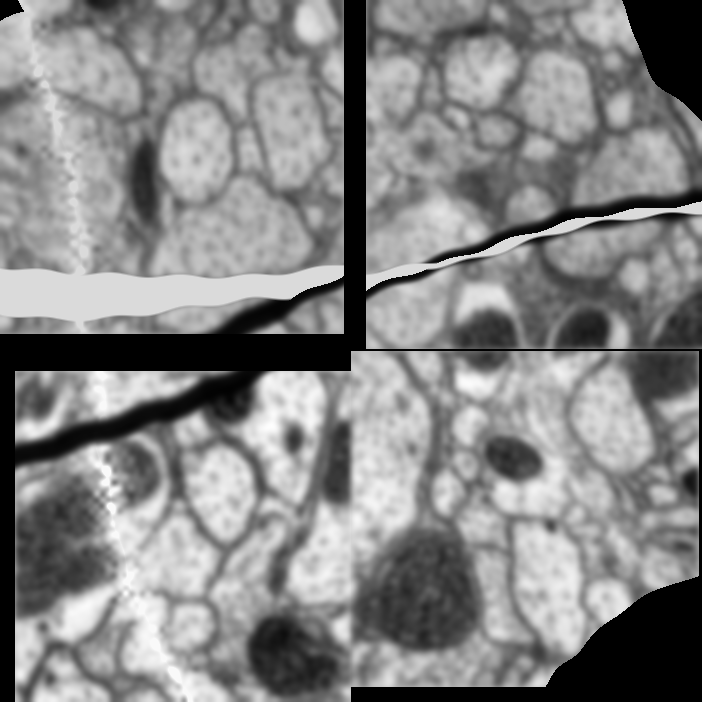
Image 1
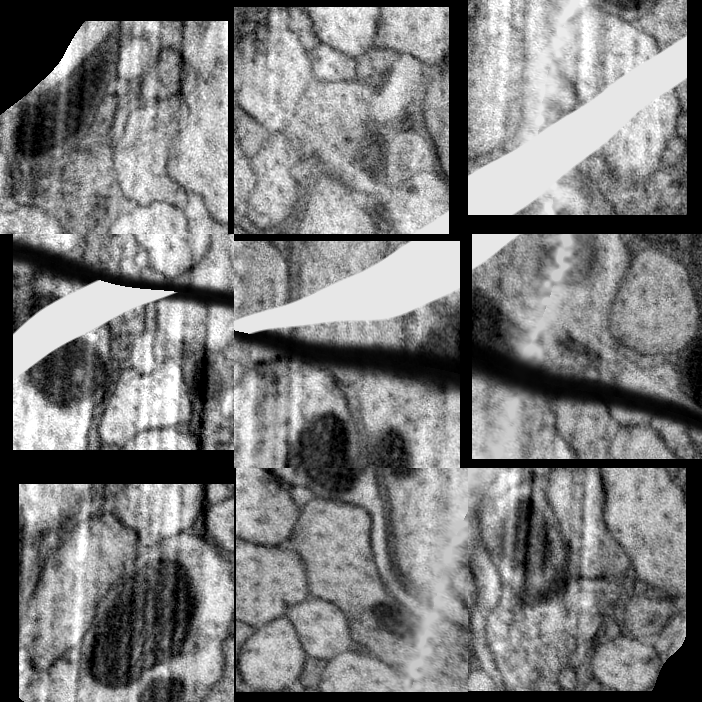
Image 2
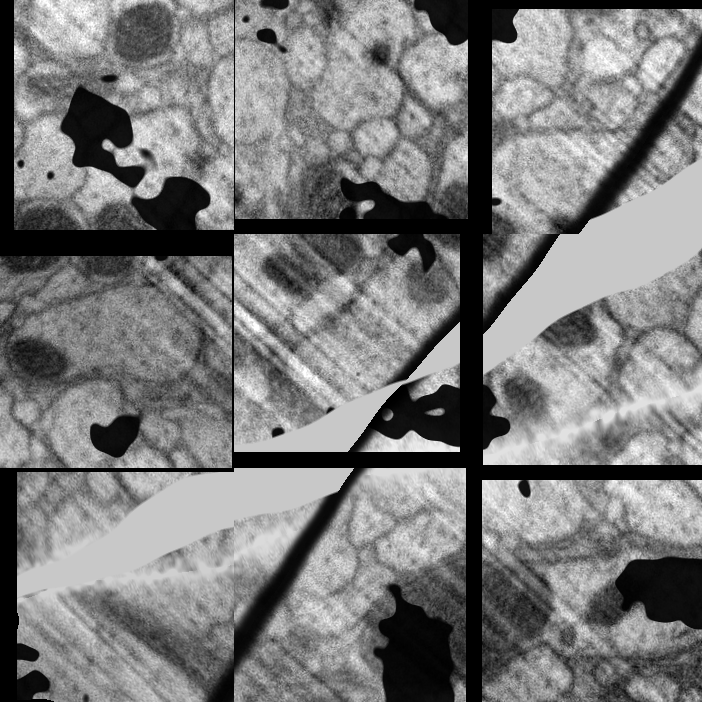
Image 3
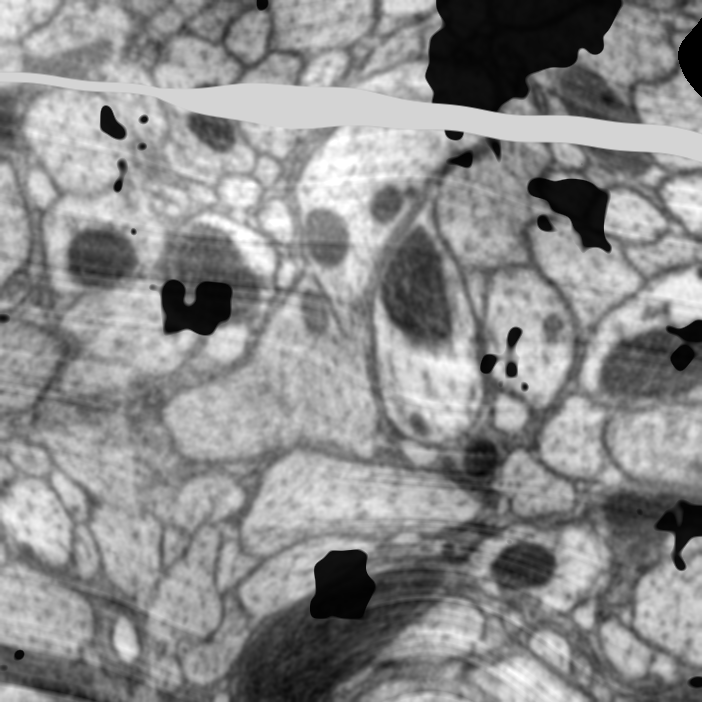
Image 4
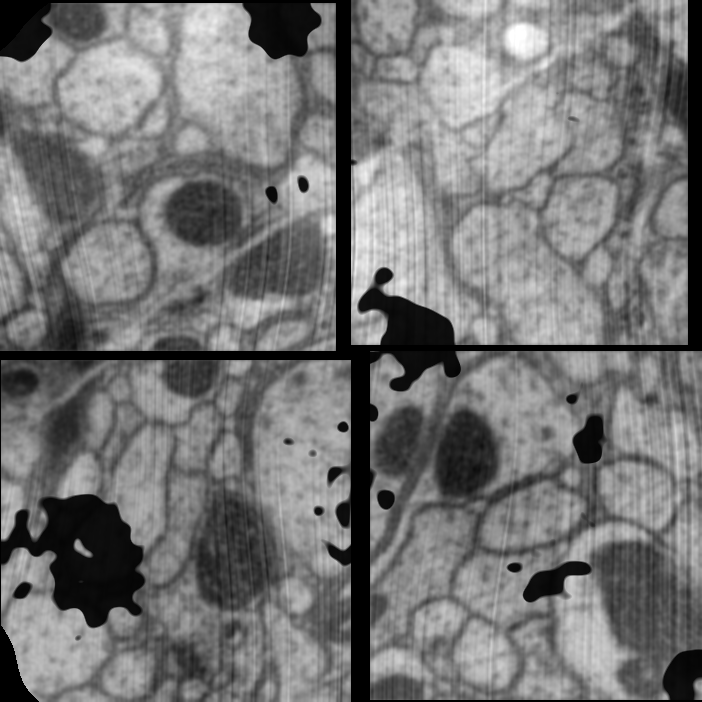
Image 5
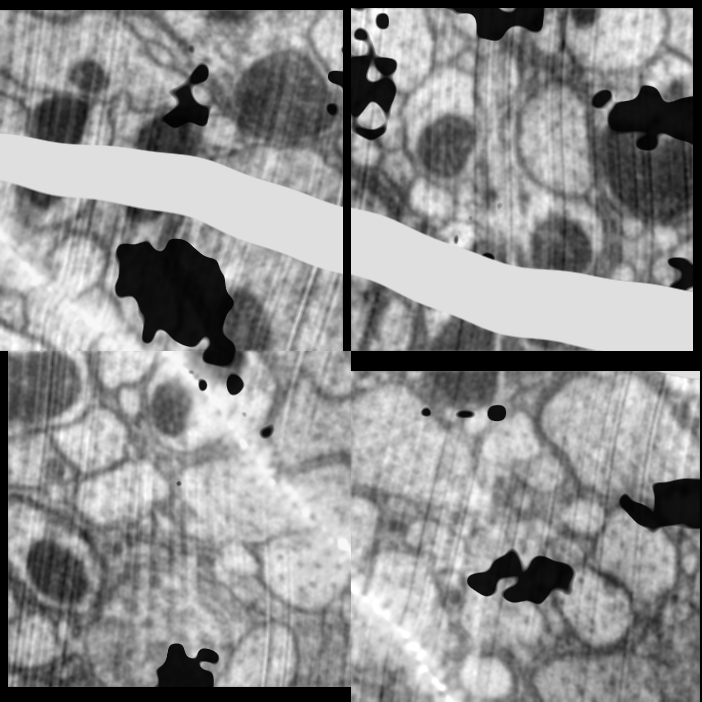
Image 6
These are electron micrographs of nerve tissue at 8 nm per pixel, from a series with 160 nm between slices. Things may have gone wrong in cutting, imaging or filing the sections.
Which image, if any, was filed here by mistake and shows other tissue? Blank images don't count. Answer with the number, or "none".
none

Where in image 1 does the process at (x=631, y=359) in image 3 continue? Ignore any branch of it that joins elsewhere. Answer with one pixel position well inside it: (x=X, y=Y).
(x=221, y=491)

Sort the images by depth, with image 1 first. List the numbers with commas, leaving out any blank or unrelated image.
1, 6, 5, 2, 4, 3

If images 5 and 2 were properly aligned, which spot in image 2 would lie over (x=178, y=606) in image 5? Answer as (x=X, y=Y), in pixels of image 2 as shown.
(x=590, y=597)

